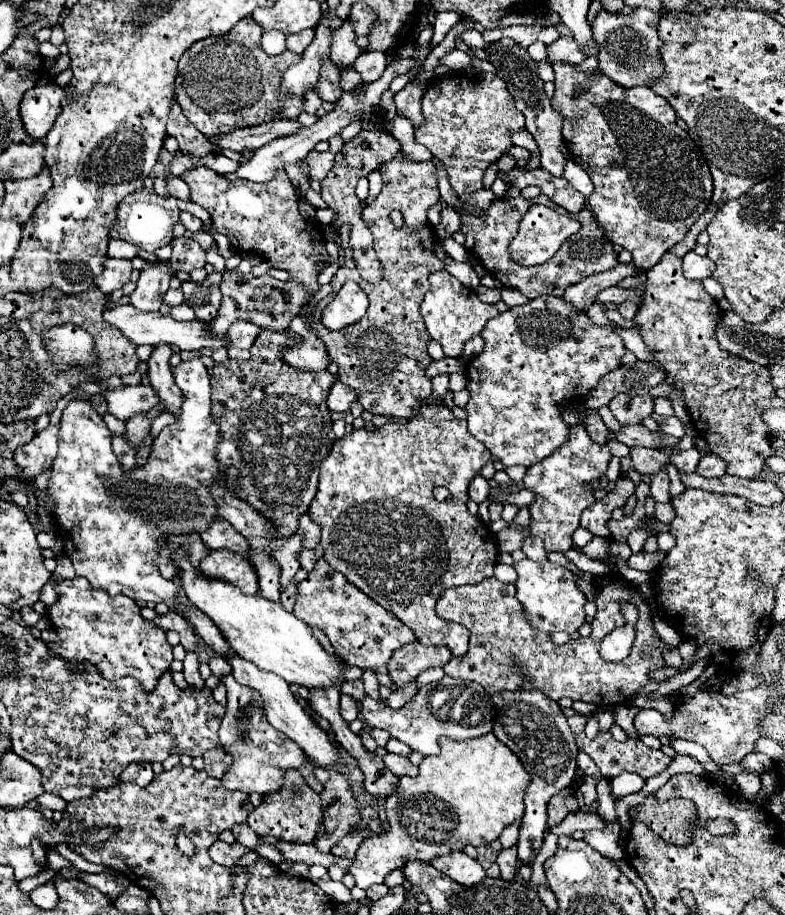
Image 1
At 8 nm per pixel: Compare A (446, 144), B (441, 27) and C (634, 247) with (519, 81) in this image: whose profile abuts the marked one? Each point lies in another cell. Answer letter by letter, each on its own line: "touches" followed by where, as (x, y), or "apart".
A: touches (512, 97)
B: apart
C: touches (562, 119)

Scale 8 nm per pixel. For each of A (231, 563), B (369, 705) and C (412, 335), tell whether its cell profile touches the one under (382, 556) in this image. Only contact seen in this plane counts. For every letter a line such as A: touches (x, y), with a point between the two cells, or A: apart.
A: apart
B: apart
C: touches (417, 410)

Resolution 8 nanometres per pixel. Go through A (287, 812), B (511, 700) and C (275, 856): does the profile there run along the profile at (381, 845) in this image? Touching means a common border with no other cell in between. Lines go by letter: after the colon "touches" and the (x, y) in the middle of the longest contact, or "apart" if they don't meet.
A: apart
B: touches (522, 765)
C: apart

